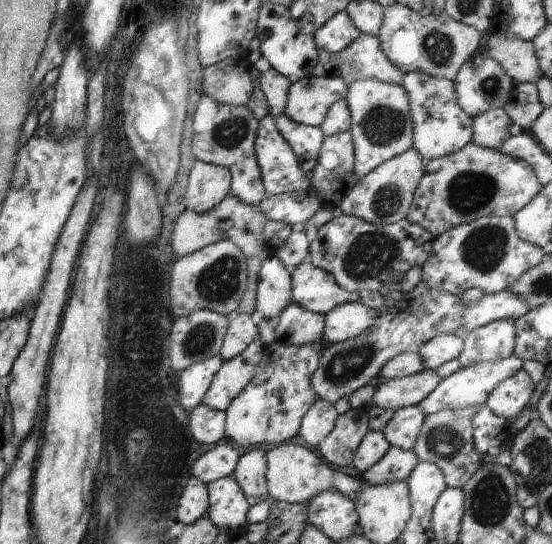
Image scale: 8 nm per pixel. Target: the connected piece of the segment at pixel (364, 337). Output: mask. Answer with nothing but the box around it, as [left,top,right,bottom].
[311,281,530,403]

